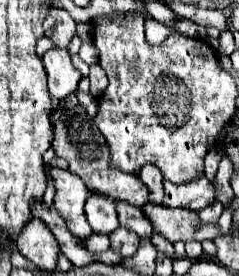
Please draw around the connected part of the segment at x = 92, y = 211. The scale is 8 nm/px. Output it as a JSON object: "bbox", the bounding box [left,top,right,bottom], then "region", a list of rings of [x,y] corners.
{"bbox":[86,193,120,235],"region":[[[90,193],[86,199],[86,217],[92,231],[100,235],[108,235],[120,226],[115,200],[96,193]]]}

